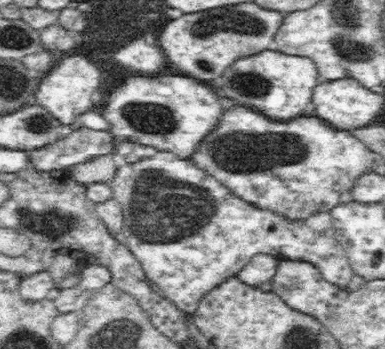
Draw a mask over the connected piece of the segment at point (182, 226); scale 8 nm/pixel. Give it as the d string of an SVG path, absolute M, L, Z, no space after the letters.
M158 150L152 157L126 163L116 169L116 175L107 181L112 187L112 198L121 205L125 246L140 260L146 276L166 299L172 300L185 312L195 312L201 299L225 278L236 276L257 255L271 255L279 260L311 263L321 278L341 291L349 291L347 284L353 278L346 252L335 236L329 212L320 212L301 223L291 223L269 211L262 211L237 198L205 169L192 161L181 160L176 154Z

